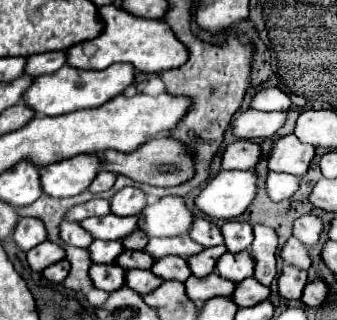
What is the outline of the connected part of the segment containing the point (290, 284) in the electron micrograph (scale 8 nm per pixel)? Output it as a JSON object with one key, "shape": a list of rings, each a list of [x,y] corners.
{"shape":[[[283,264],[279,280],[277,280],[277,290],[279,290],[281,298],[299,300],[305,284],[307,284],[307,272],[305,270],[297,270],[295,266],[285,266]]]}

